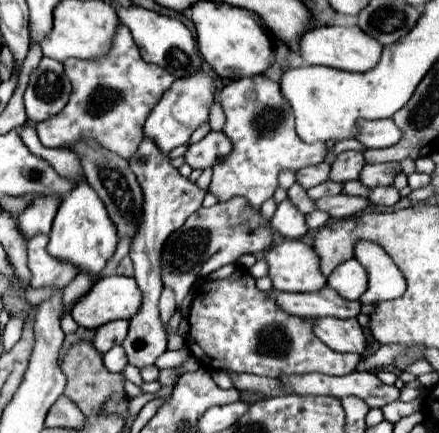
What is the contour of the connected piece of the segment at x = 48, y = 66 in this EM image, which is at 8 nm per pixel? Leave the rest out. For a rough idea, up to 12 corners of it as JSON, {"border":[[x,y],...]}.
{"border":[[43,57],[25,91],[33,123],[57,115],[69,101],[63,65]]}

